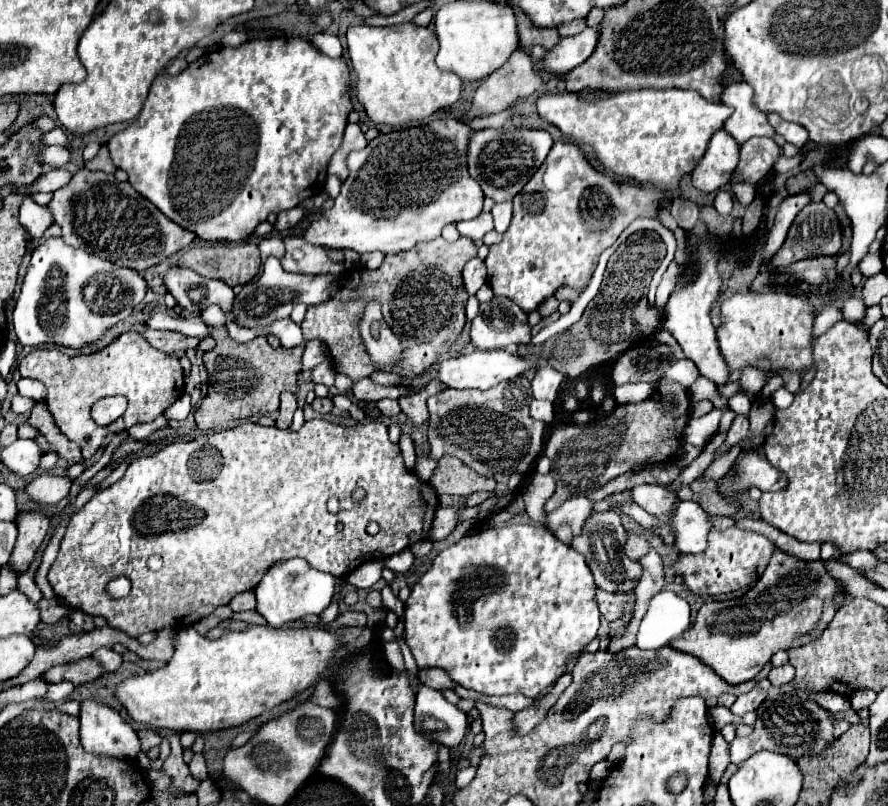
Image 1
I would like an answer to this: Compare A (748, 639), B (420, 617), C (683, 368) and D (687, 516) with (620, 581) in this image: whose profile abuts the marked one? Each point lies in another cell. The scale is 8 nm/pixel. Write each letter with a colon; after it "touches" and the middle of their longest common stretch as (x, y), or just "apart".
A: apart
B: touches (585, 563)
C: apart
D: apart

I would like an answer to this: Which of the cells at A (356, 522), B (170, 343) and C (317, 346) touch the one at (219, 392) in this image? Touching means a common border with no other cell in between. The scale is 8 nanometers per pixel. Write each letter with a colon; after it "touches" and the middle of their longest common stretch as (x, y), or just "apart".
A: touches (216, 430)
B: touches (215, 343)
C: touches (301, 357)

